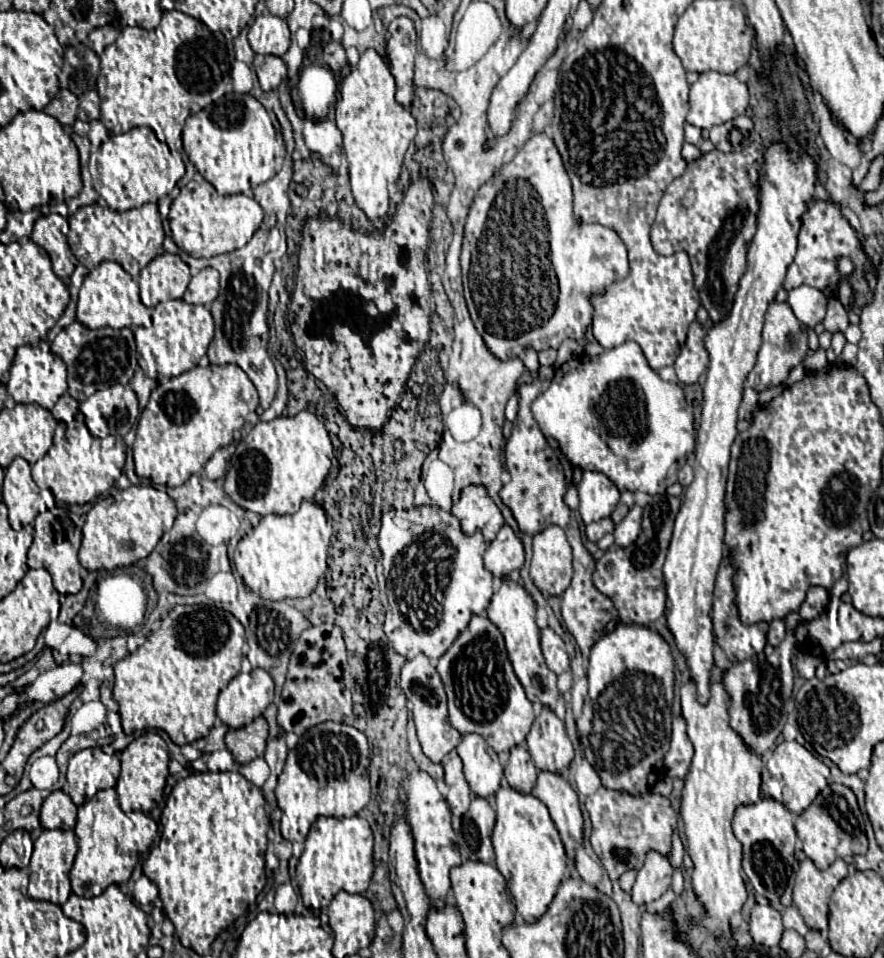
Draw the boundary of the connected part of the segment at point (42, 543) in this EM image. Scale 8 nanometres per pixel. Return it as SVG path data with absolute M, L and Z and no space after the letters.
M50 512L39 514L33 523L34 536L33 544L27 552L27 566L29 568L45 568L53 576L53 586L59 594L77 594L81 590L81 564L77 560L77 552L69 544L60 521Z

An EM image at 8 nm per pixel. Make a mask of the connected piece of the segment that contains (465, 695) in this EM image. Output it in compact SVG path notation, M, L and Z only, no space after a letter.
M475 616L471 620L467 630L453 642L451 650L439 658L437 672L445 684L453 728L461 734L481 734L497 754L525 744L525 736L535 720L533 706L527 702L523 686L519 686L511 670L503 634L499 634L487 616Z

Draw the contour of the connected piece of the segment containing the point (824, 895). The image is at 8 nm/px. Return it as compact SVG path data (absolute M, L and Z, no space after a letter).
M841 858L835 860L825 872L817 870L811 860L801 862L793 888L793 906L811 930L828 931L827 900L845 876L847 864Z

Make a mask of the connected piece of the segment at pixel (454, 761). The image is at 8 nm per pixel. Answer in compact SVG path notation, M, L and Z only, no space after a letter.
M457 754L451 756L451 760L445 762L445 784L447 784L447 802L453 812L453 816L463 816L471 802L471 792L467 786L467 780L461 770L461 758Z

